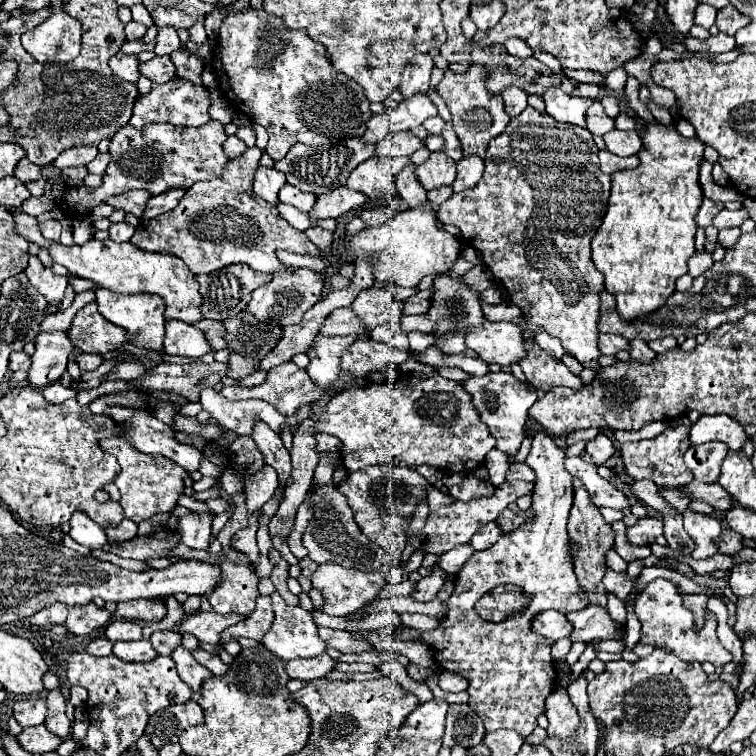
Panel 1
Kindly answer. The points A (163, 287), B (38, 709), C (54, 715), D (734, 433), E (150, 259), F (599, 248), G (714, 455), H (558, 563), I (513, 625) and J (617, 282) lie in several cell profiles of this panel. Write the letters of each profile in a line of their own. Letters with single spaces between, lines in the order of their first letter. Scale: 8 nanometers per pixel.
A E
B
C
D
F J
G
H I

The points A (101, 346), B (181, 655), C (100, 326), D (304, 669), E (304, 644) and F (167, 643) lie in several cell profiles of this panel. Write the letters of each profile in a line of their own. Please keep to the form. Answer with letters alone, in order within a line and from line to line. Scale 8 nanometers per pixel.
A C
B
D
E
F

